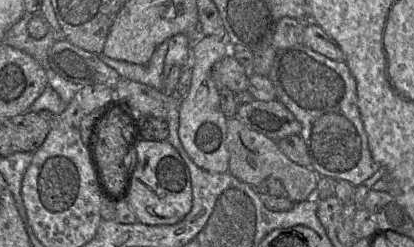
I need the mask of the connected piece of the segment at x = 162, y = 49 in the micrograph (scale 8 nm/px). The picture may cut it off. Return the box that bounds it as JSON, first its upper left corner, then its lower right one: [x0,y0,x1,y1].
[97,41,168,90]

